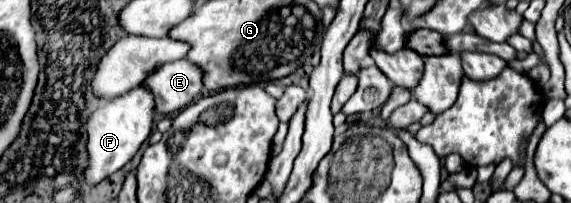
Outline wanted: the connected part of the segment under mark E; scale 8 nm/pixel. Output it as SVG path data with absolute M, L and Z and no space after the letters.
M186 60L168 62L152 72L142 86L152 92L154 110L158 114L176 114L200 96L202 70Z

